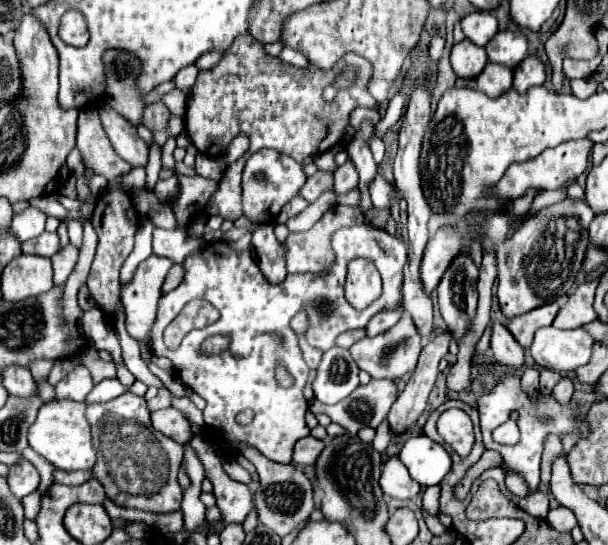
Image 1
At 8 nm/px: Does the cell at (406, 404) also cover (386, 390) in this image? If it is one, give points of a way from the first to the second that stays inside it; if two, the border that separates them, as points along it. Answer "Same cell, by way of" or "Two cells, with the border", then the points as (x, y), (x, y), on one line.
Two cells, with the border (386, 419), (388, 412), (392, 407), (392, 404), (397, 400), (397, 397), (399, 395)

